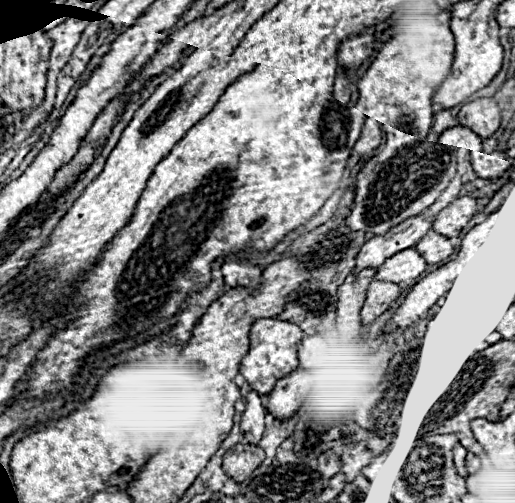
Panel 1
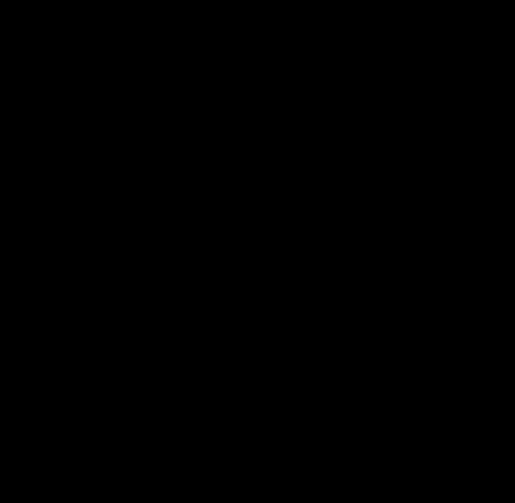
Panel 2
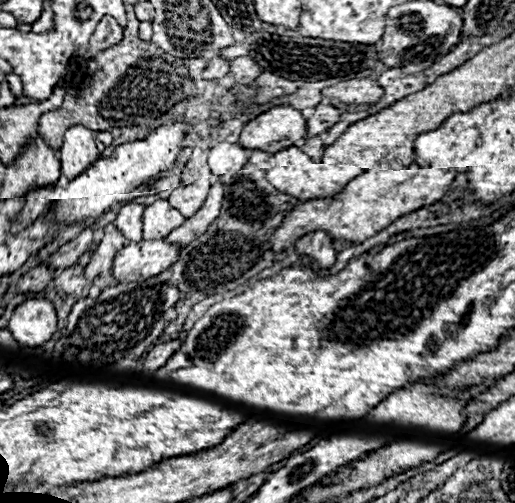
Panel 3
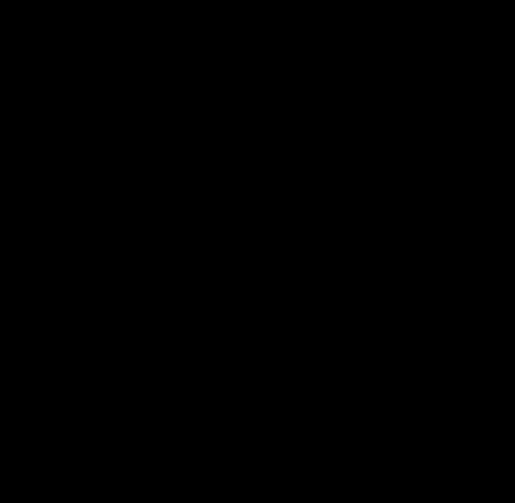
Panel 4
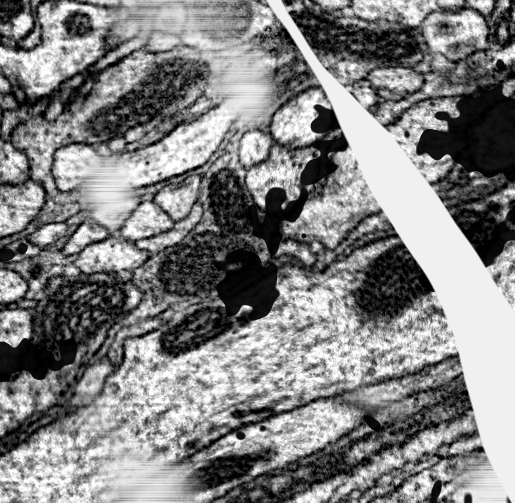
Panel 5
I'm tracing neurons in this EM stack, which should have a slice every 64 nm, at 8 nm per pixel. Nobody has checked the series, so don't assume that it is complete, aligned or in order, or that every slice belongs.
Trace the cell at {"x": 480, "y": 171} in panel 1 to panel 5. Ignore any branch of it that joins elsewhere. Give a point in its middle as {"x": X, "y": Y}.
{"x": 5, "y": 285}

